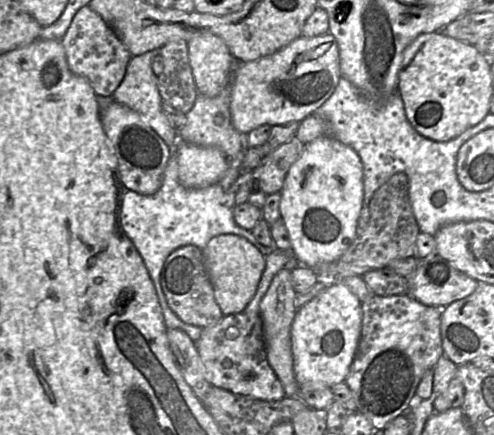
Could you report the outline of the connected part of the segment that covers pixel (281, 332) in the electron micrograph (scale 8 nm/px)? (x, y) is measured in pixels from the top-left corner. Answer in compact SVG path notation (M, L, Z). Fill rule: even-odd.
M281 269L273 278L267 292L260 302L260 317L267 348L267 358L278 379L282 383L287 397L299 397L299 385L293 370L291 347L291 326L295 318L297 294L292 283L291 270Z

